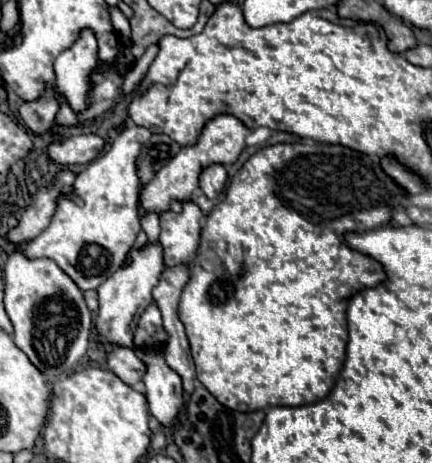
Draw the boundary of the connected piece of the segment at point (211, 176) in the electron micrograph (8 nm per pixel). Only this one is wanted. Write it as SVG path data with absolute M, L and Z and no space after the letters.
M210 165L200 175L200 189L208 199L216 199L226 187L226 169L222 165Z

